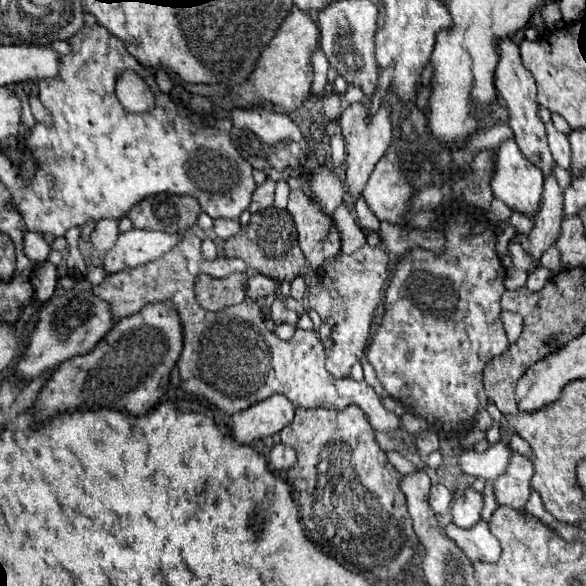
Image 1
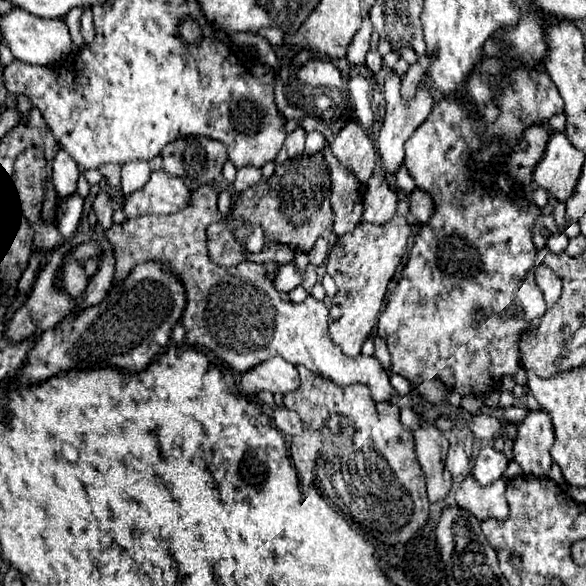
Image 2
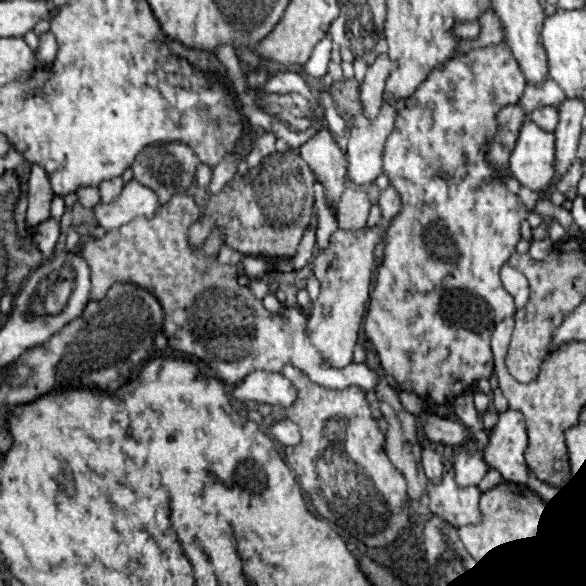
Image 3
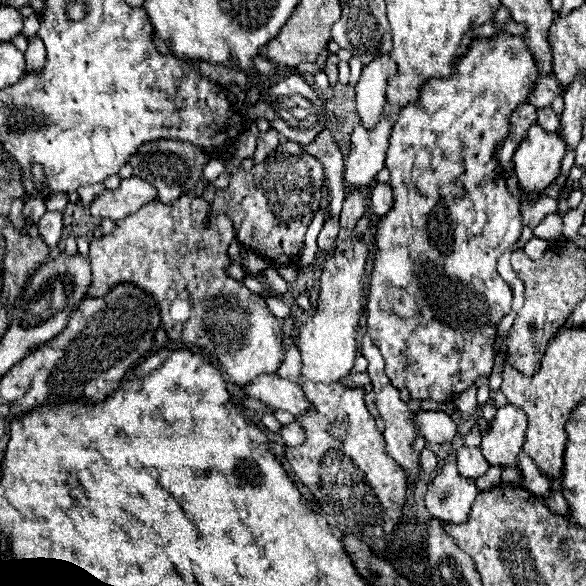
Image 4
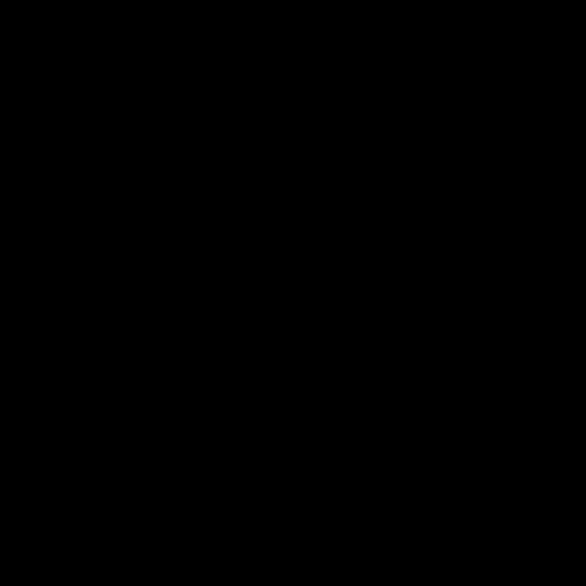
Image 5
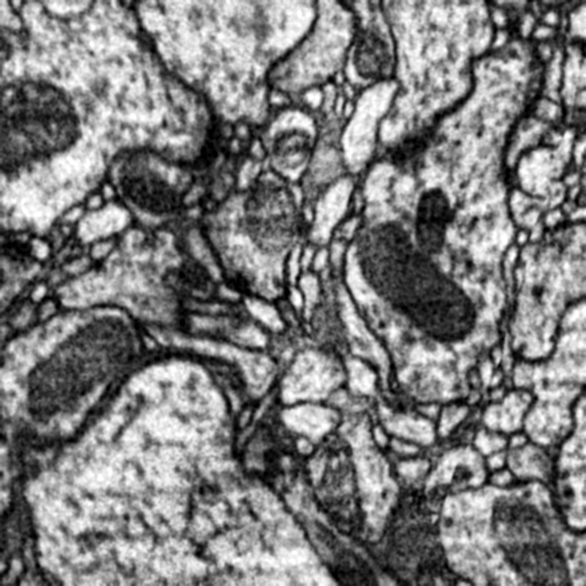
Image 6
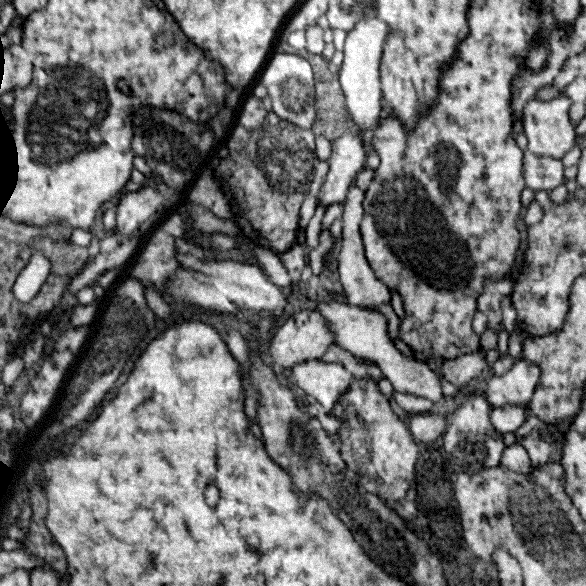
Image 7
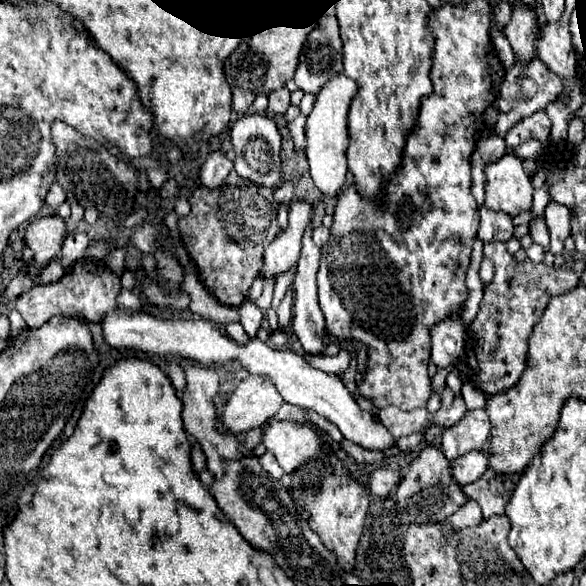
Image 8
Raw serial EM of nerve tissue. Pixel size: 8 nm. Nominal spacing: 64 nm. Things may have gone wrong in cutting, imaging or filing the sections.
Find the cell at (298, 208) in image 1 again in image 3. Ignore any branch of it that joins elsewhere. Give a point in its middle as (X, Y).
(327, 226)

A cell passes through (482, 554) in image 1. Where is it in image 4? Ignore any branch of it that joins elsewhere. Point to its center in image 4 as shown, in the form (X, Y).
(450, 496)

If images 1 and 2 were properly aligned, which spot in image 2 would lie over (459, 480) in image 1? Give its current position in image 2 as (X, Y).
(478, 445)

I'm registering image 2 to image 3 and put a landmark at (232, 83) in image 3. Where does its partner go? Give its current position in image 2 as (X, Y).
(268, 74)

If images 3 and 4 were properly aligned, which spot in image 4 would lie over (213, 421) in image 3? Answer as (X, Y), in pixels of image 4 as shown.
(212, 417)

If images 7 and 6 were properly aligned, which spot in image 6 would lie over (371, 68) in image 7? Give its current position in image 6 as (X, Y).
(374, 125)

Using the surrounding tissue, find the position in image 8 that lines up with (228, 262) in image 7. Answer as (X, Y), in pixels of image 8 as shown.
(187, 317)

